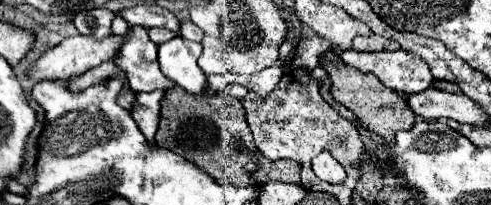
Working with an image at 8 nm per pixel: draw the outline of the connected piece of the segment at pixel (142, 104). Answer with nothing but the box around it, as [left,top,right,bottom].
[131,90,163,144]

